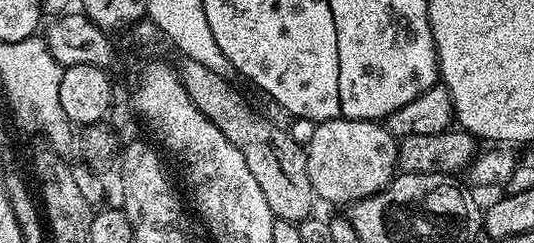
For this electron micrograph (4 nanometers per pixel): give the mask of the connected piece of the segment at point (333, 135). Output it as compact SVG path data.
M321 120L315 125L316 128L312 132L312 137L309 138L308 144L306 140L306 151L308 154L308 173L310 174L310 182L312 183L313 193L317 197L320 196L324 200L329 200L332 204L344 204L343 206L351 206L356 201L366 198L367 196L373 196L383 190L387 184L389 184L398 172L398 144L394 137L389 134L387 127L383 123L375 120Z

